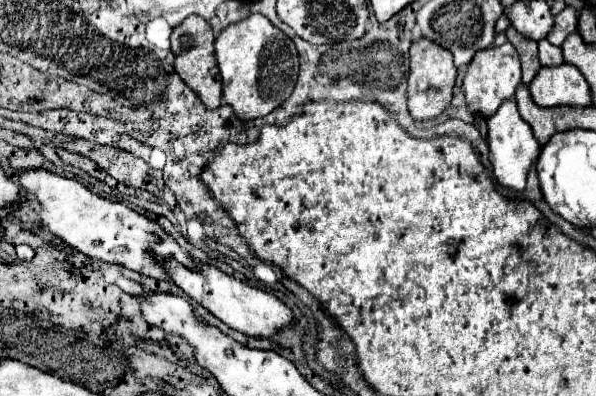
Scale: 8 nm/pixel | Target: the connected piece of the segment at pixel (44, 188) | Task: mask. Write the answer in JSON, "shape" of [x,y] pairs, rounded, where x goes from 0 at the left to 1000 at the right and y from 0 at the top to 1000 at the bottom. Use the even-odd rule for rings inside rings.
{"shape":[[[52,424],[29,429],[29,449],[32,465],[42,475],[42,485],[62,510],[69,571],[143,646],[186,662],[186,667],[203,667],[210,677],[220,677],[227,687],[237,687],[263,707],[284,707],[284,697],[263,672],[263,662],[270,662],[270,652],[277,646],[290,646],[297,662],[317,677],[324,677],[327,667],[327,657],[317,652],[317,641],[284,591],[277,591],[270,571],[263,571],[257,556],[213,525],[203,510],[186,510],[159,495],[126,449],[106,449],[79,429],[52,429]],[[247,591],[263,591],[270,611],[267,616],[240,611]]]}

